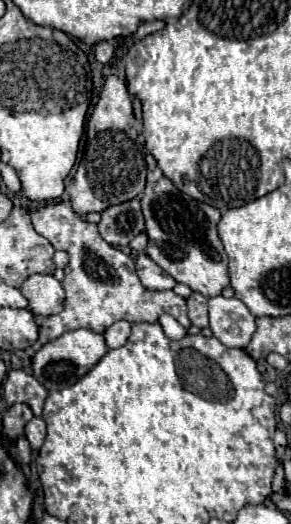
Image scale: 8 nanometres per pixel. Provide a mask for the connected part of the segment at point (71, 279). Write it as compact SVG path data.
M54 203L46 205L32 213L32 225L34 229L46 237L54 249L62 249L70 255L70 263L66 265L62 287L66 291L64 299L64 311L50 315L40 325L40 337L34 347L26 349L26 361L24 369L30 369L30 359L36 349L46 345L48 341L54 341L66 331L72 329L90 329L94 333L104 333L112 323L124 319L130 323L146 321L154 323L162 313L172 315L178 319L180 325L186 329L190 327L184 299L178 297L174 291L148 291L140 285L140 279L136 277L134 261L130 255L122 253L120 249L108 245L100 235L94 223L86 223L80 219L80 215L74 213L74 209L66 203Z

